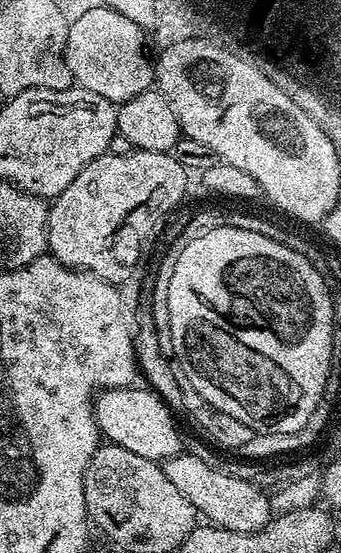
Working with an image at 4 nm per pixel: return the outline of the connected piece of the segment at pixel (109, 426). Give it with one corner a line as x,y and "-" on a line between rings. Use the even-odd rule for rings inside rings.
150,388
135,389
105,390
96,397
95,419
99,433
108,443
129,448
129,452
137,452
137,456
162,463
184,449
184,439
175,427
172,407

